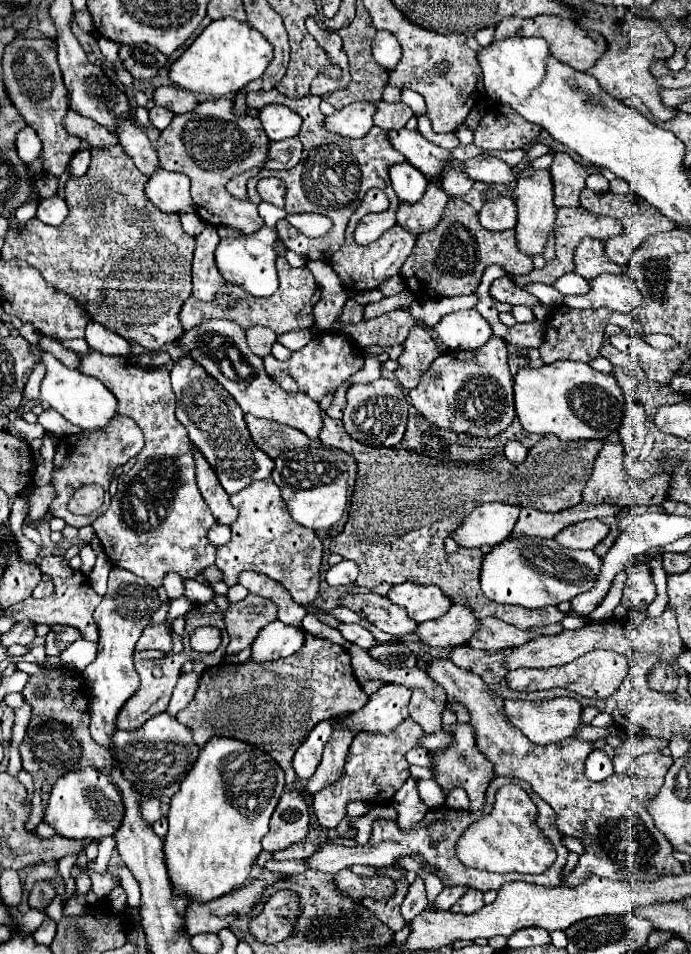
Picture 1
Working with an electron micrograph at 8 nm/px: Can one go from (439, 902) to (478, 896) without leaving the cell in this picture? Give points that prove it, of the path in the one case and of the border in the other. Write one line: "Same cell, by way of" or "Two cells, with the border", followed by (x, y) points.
Two cells, with the border (449, 910), (449, 908), (452, 907), (454, 903), (458, 902), (459, 898), (462, 898), (462, 895), (464, 895), (464, 893), (469, 888)

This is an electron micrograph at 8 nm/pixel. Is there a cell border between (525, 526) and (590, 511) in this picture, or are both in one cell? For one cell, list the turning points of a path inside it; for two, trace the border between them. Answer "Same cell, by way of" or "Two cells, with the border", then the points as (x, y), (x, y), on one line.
Same cell, by way of (527, 528)

